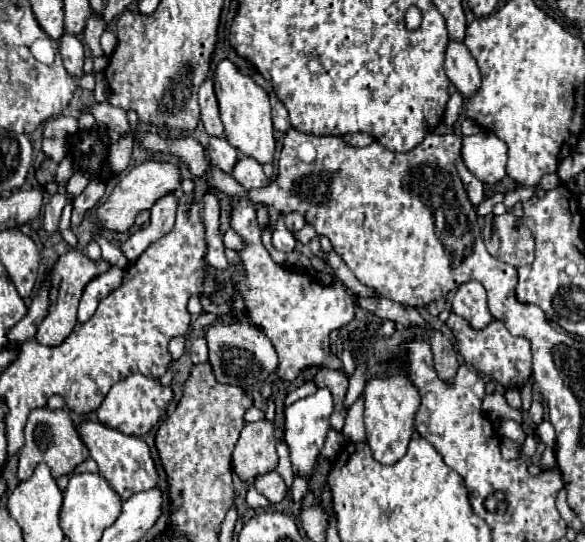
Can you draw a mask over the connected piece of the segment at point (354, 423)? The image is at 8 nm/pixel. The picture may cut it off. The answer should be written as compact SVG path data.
M358 398L358 400L350 406L350 410L348 410L346 424L344 424L344 430L342 430L342 436L346 438L346 442L356 444L356 442L364 442L364 440L366 440L362 412L364 412L364 400Z

